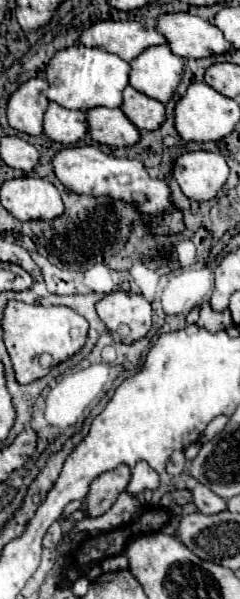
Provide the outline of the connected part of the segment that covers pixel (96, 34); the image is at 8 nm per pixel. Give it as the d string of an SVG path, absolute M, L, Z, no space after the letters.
M97 22L81 34L81 42L87 48L101 48L131 62L143 50L165 44L165 36L157 32L153 22Z

